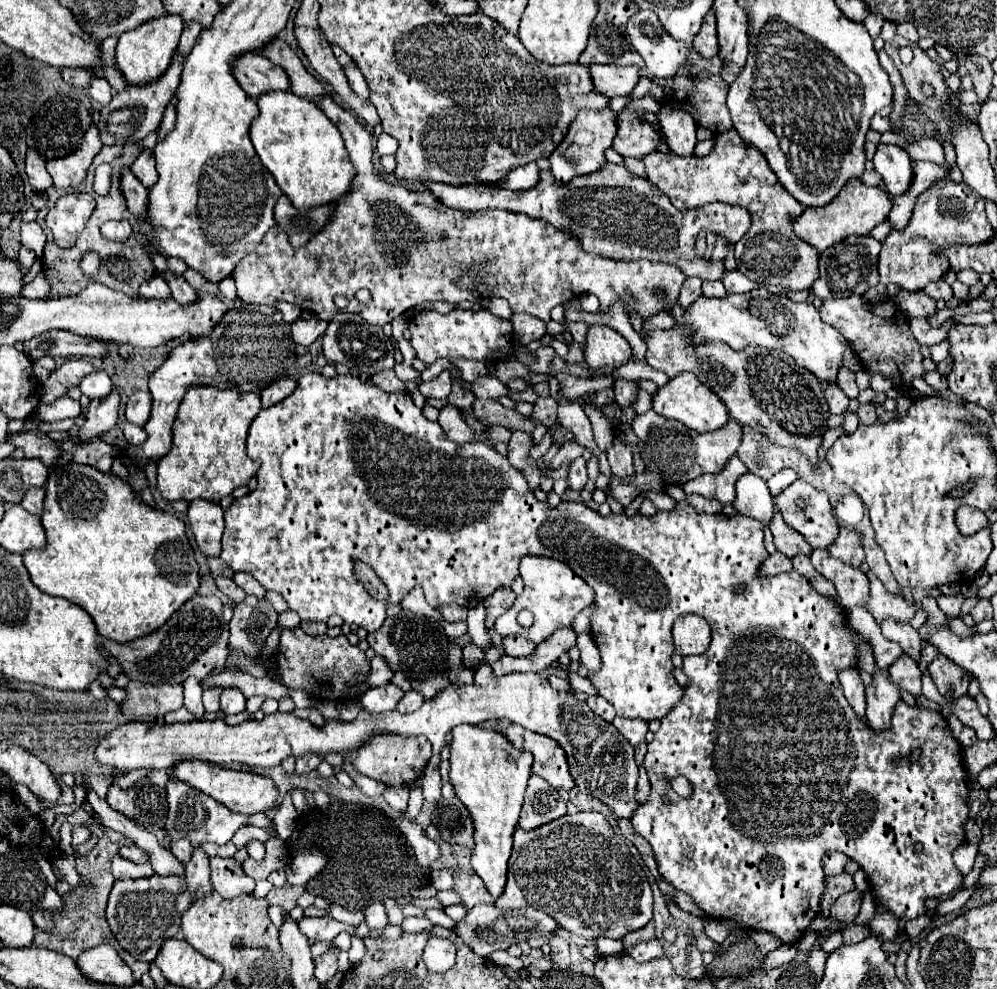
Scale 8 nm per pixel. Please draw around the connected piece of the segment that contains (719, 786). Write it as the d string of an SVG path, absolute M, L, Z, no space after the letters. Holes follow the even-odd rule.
M308 372L298 380L296 390L282 400L282 404L276 404L274 408L260 410L260 414L254 418L248 440L246 440L248 456L254 460L260 460L260 470L256 474L258 488L244 498L238 498L232 502L228 512L224 514L226 528L222 536L222 554L220 558L234 570L234 572L248 572L252 574L266 590L274 590L284 596L288 602L288 608L298 612L302 620L312 622L326 622L330 616L338 614L346 624L356 624L358 628L364 628L368 632L374 632L382 626L386 618L386 602L374 600L368 592L364 592L362 582L354 578L354 560L362 560L374 568L374 572L380 576L380 580L386 584L390 592L390 602L402 602L402 598L416 586L424 590L424 596L430 606L438 608L442 604L462 604L464 608L480 604L484 598L488 598L496 588L510 586L512 580L518 576L518 562L526 554L534 556L550 556L564 564L568 564L580 578L584 578L596 592L596 612L592 616L592 630L594 630L594 642L600 648L602 656L602 668L596 674L590 674L588 678L598 688L598 694L604 696L614 708L616 714L622 718L640 718L640 720L662 719L660 730L654 734L654 740L648 744L646 752L646 772L650 778L650 796L648 800L638 806L638 810L632 816L632 826L636 834L646 838L654 850L654 858L658 864L658 870L662 878L672 884L676 890L686 892L700 908L702 912L718 922L732 920L744 928L752 928L758 932L774 934L782 946L796 944L812 920L816 918L820 910L820 900L824 896L824 868L822 868L822 856L826 850L838 850L862 864L864 872L868 874L870 886L876 894L876 902L890 912L894 912L898 918L912 920L926 912L926 898L940 898L948 896L962 884L962 874L952 862L952 852L958 844L964 842L964 822L968 818L966 808L966 770L962 766L962 754L958 742L950 736L946 730L946 720L932 710L918 708L918 706L906 706L904 702L898 704L898 710L894 710L892 716L892 728L884 732L882 736L870 732L870 726L854 714L848 700L844 698L838 672L858 668L858 646L860 642L870 644L864 636L860 636L848 622L846 610L836 604L832 598L818 594L810 582L800 576L796 570L790 574L778 574L778 576L760 576L760 568L764 560L768 558L768 552L764 548L764 526L762 522L750 518L750 516L726 516L726 514L700 514L696 512L688 502L676 502L676 508L672 510L658 510L656 516L644 518L644 516L632 516L626 518L624 514L610 514L600 516L596 510L588 508L582 502L560 502L556 508L548 506L548 502L540 502L532 496L532 490L528 488L524 476L510 468L510 462L506 456L498 454L494 446L486 440L470 442L470 444L456 444L446 438L442 426L438 422L430 422L424 418L422 410L416 408L410 394L406 390L402 392L384 392L378 386L374 386L370 380L354 378L354 376L334 376L326 380L318 372ZM696 614L708 620L711 628L711 642L708 650L700 656L686 656L684 658L684 674L688 676L688 686L684 688L682 700L680 700L680 686L672 678L672 622L678 616ZM920 748L920 762L908 762L910 750ZM676 776L686 776L692 784L692 794L688 798L678 796L670 786L668 780ZM752 804L760 804L760 808L752 810ZM922 844L922 852L916 854L914 846Z

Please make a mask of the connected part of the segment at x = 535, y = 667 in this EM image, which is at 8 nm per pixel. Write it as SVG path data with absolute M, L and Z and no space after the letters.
M560 628L550 638L546 638L540 646L536 646L536 652L530 656L512 658L502 654L498 662L492 664L492 670L496 676L510 674L510 672L542 672L552 662L558 662L562 654L568 654L572 646L576 646L576 632L574 628Z

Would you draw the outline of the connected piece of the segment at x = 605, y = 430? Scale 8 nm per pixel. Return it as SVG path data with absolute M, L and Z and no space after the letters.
M579 397L575 401L580 402L580 406L583 408L590 422L592 422L592 428L594 428L594 440L596 440L598 448L600 448L604 454L608 454L608 448L612 448L612 442L614 442L610 422L600 414L598 408L589 406L582 397Z

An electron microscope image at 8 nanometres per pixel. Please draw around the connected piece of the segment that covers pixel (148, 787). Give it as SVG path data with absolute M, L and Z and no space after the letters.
M146 778L128 790L110 786L106 802L128 816L130 820L142 824L146 830L160 834L166 822L166 790L152 786Z

